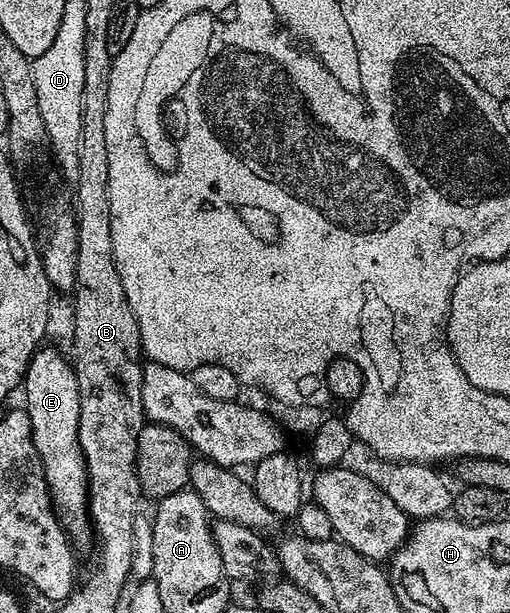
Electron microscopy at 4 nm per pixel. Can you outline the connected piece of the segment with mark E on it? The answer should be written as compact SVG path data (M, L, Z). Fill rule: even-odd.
M50 344L42 345L31 356L29 367L25 369L23 391L25 402L23 408L31 420L35 448L39 452L39 460L45 469L45 481L49 483L49 495L53 497L53 511L64 526L74 547L90 545L94 537L92 525L89 521L89 477L85 467L85 457L79 444L79 384L77 374L73 371L72 361L65 358Z

